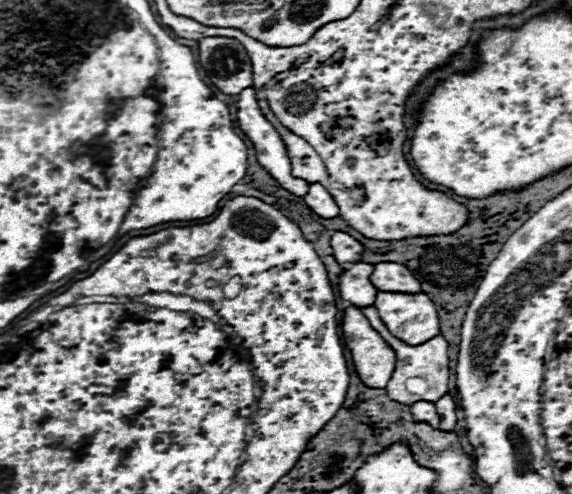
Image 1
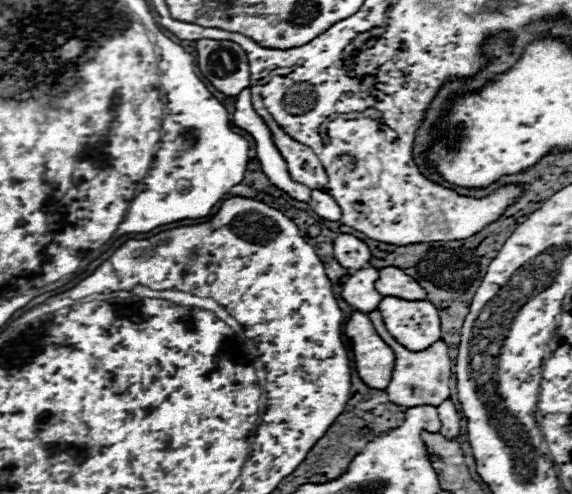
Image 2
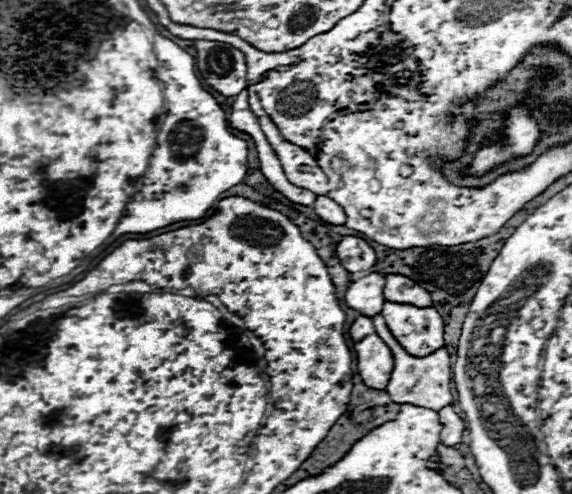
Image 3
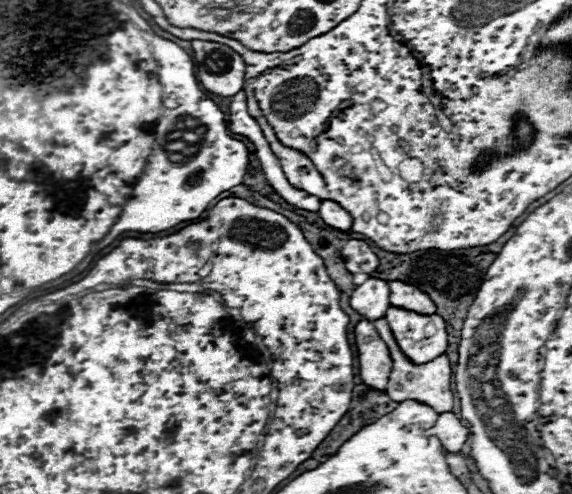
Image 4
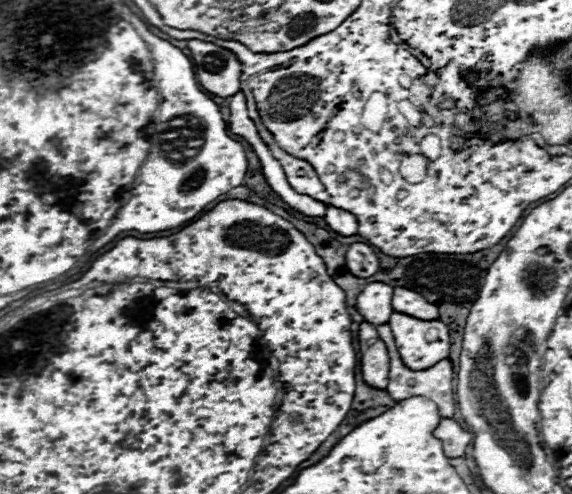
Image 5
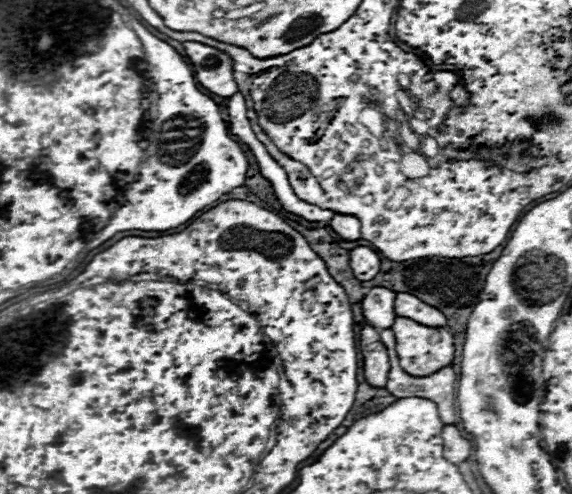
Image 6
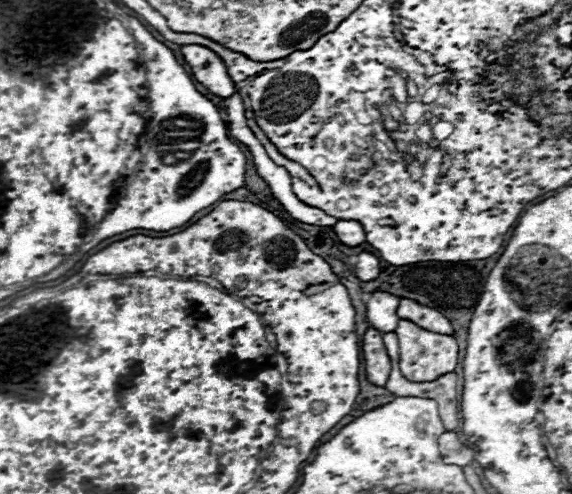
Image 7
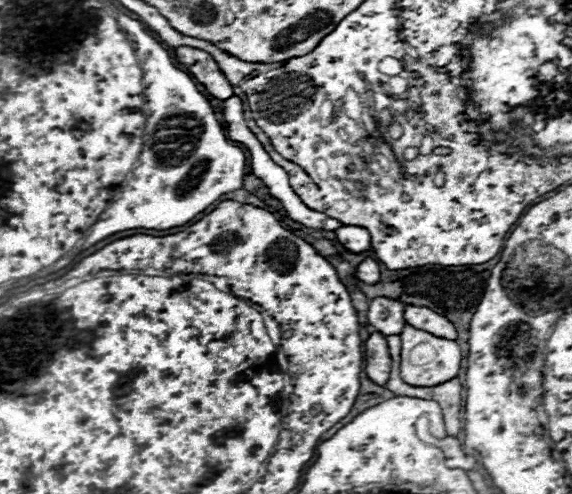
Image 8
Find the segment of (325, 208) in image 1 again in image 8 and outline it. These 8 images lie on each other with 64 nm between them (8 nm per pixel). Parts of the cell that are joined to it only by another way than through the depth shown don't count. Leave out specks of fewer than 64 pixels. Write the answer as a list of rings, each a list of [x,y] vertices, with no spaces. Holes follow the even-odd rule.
[[[342,224],[336,230],[336,236],[338,236],[340,244],[350,252],[362,252],[362,250],[370,248],[370,234],[366,232],[366,228]]]

